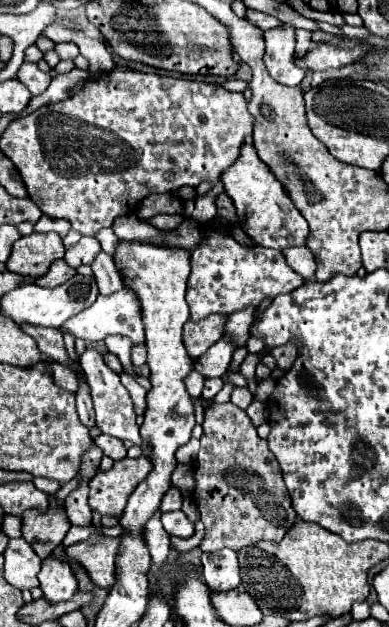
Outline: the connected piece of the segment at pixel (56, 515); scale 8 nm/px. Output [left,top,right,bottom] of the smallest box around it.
[23,494,71,558]

